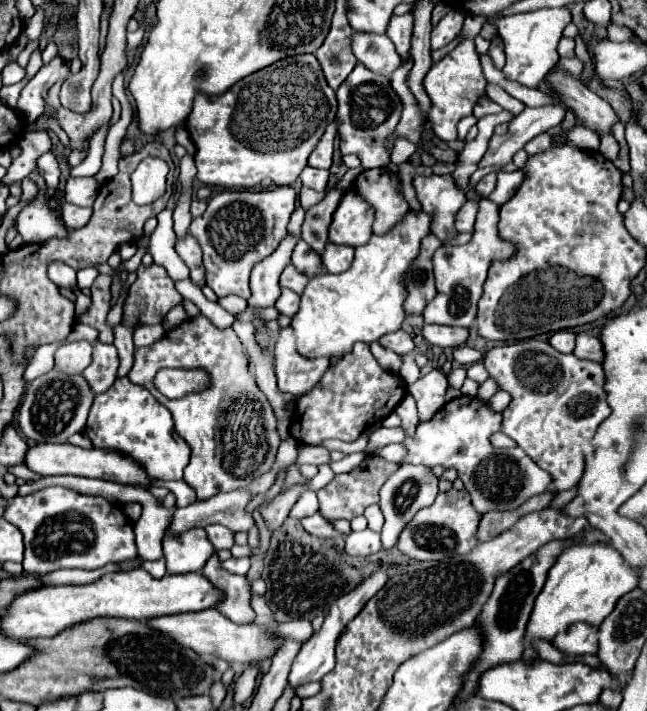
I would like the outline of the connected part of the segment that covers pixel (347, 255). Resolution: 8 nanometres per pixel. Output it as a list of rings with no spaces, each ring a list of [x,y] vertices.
[[[328,242],[326,244],[326,250],[322,254],[322,260],[324,260],[324,266],[328,272],[346,272],[354,260],[354,248],[352,246],[338,246],[338,244],[332,244]]]

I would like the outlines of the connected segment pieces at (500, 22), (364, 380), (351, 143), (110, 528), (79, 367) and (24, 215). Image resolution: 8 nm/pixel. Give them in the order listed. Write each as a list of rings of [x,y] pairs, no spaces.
[[[542,8],[536,12],[526,12],[526,14],[514,14],[506,18],[494,20],[498,28],[498,36],[504,42],[504,52],[506,52],[506,66],[502,74],[528,88],[538,88],[542,76],[546,76],[554,64],[560,60],[558,56],[558,42],[562,38],[562,30],[572,22],[570,10],[568,8]]]
[[[356,344],[350,356],[344,356],[334,368],[328,368],[314,392],[296,400],[290,420],[290,436],[304,444],[320,444],[328,438],[354,442],[368,428],[368,424],[388,416],[400,404],[404,394],[404,380],[380,368],[368,344]]]
[[[358,64],[350,76],[342,82],[342,86],[336,92],[338,96],[338,114],[336,120],[340,122],[338,134],[340,134],[340,150],[342,154],[358,154],[362,160],[362,166],[368,168],[382,168],[388,164],[386,148],[382,148],[386,136],[394,132],[400,112],[402,112],[402,102],[398,100],[396,92],[390,88],[390,82],[386,76],[378,76],[370,72],[368,68],[362,68]]]
[[[46,486],[26,496],[14,496],[4,518],[24,536],[24,572],[48,574],[60,568],[96,570],[110,562],[124,562],[138,556],[132,522],[120,506],[100,496],[84,496],[64,486]]]
[[[66,342],[56,350],[54,368],[64,374],[80,374],[92,360],[92,344],[82,342]]]
[[[34,168],[28,174],[28,178],[38,186],[38,196],[18,214],[16,228],[20,236],[24,238],[24,242],[44,242],[48,238],[60,238],[60,236],[68,238],[68,230],[62,218],[58,218],[48,208],[48,198],[46,198],[48,186],[44,182],[44,176],[38,172],[38,168]]]

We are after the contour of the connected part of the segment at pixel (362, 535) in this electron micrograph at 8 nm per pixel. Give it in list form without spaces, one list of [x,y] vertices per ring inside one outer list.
[[[368,528],[362,532],[352,532],[346,538],[346,552],[350,556],[370,556],[370,554],[376,554],[378,550],[382,550],[380,534],[372,532]]]

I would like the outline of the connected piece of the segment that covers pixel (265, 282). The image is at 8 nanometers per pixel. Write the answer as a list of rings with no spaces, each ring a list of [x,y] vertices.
[[[286,234],[286,238],[280,242],[280,246],[262,262],[258,262],[252,268],[252,276],[250,276],[250,288],[252,288],[252,296],[248,300],[250,306],[274,306],[274,302],[280,296],[280,284],[278,278],[282,274],[282,270],[290,264],[290,254],[296,246],[298,238],[292,234]]]

